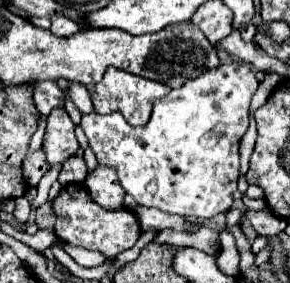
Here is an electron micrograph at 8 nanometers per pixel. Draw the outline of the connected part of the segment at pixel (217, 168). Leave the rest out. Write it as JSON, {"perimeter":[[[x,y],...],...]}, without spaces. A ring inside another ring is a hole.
{"perimeter":[[[221,64],[159,98],[153,106],[151,120],[145,126],[133,128],[121,114],[99,116],[93,112],[81,118],[81,128],[99,164],[115,168],[123,190],[131,194],[139,206],[179,214],[189,222],[207,220],[231,208],[231,194],[237,190],[239,178],[239,142],[249,126],[249,104],[257,86],[259,82],[247,64]]]}

